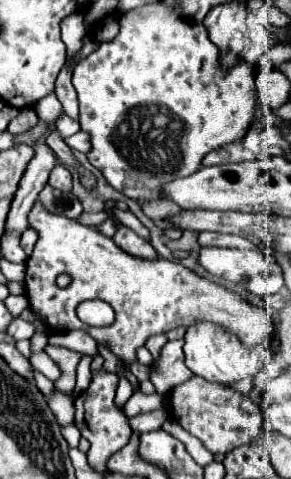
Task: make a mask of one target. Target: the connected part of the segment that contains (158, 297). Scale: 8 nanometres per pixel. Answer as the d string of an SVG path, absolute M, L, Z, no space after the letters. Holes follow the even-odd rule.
M34 204L28 222L38 232L38 242L26 262L26 296L30 306L44 316L54 332L84 330L96 338L96 342L106 342L126 364L136 360L136 348L144 346L148 336L178 326L188 328L198 320L212 320L226 326L248 348L266 344L266 340L274 336L268 308L250 304L240 294L188 270L180 262L132 256L98 230L86 228L66 216L46 214L38 204ZM58 274L68 274L72 282L66 288L60 288L56 284ZM92 298L100 298L114 308L116 320L112 326L96 328L80 322L76 306Z

